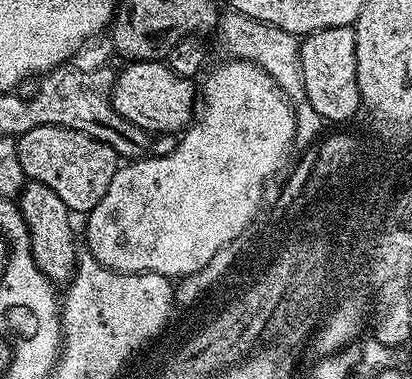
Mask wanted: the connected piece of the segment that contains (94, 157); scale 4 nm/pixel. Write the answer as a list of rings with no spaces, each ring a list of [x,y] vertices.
[[[63,125],[33,127],[33,131],[18,134],[17,144],[24,178],[45,183],[45,187],[53,187],[53,191],[57,191],[57,195],[61,195],[67,208],[75,215],[79,215],[79,213],[86,215],[91,212],[93,207],[97,207],[97,203],[101,203],[101,195],[105,195],[105,191],[109,191],[109,183],[113,183],[113,175],[121,167],[121,158],[118,153],[113,151],[113,147],[109,147],[81,131],[66,129]]]

